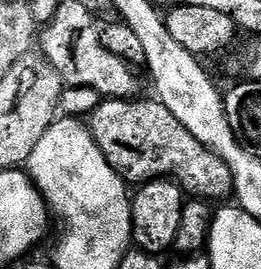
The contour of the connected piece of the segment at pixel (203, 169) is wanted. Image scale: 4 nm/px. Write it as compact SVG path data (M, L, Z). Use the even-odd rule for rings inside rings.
M152 97L140 98L104 99L90 116L92 137L121 179L139 185L167 177L180 184L185 196L205 201L229 198L233 194L230 165L206 149L166 105Z

